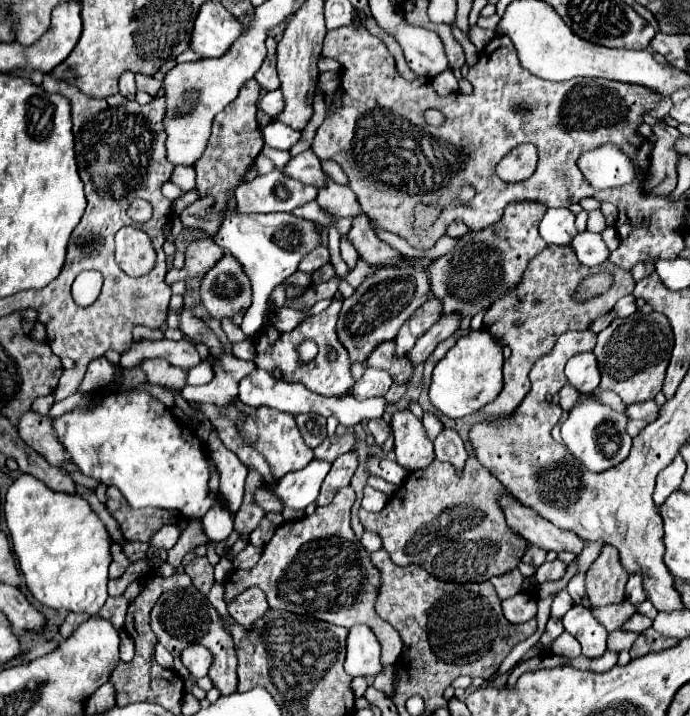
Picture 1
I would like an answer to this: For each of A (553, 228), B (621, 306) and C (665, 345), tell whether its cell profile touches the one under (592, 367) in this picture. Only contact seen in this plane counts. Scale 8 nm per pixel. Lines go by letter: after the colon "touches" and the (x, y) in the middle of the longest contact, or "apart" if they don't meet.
A: apart
B: apart
C: touches (598, 368)

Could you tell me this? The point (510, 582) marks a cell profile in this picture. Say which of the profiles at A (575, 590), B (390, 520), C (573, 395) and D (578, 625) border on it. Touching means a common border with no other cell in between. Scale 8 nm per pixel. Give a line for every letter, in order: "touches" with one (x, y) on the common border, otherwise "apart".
A: apart
B: touches (502, 574)
C: apart
D: apart

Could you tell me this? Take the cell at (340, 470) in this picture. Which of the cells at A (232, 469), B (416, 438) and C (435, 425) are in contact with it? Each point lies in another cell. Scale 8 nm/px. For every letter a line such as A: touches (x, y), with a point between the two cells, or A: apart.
A: apart
B: apart
C: apart

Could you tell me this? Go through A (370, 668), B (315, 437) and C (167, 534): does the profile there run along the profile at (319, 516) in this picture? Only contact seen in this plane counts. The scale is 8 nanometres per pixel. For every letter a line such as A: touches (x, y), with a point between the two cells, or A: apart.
A: touches (374, 636)
B: apart
C: apart

